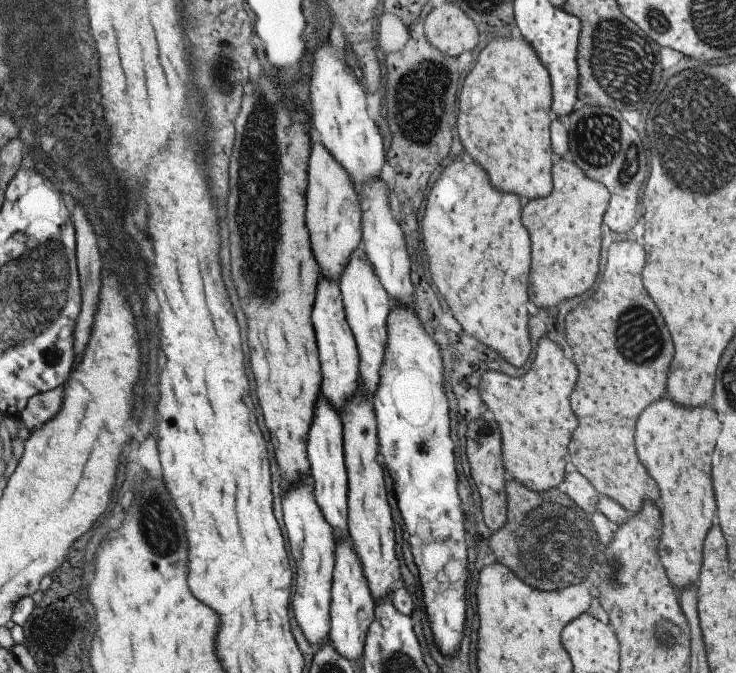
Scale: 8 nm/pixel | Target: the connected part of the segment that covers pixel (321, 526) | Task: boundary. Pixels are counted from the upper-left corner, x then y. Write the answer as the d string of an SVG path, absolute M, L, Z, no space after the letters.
M299 476L295 480L295 488L289 488L283 494L281 508L283 508L283 526L289 540L289 554L295 560L295 592L291 598L293 616L303 636L307 638L307 644L319 649L326 642L330 630L330 589L335 542L331 526L325 522L319 506L315 504L313 492L315 490L310 476Z

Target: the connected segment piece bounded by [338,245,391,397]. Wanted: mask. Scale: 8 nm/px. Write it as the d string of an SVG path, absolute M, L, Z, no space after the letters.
M361 245L351 252L338 278L338 288L341 292L345 320L353 333L358 352L358 380L363 386L363 394L372 397L379 382L378 372L383 362L383 352L385 352L387 338L385 320L387 320L387 314L391 312L391 300L383 290L383 286L379 284L377 276L373 274L373 268L365 257L365 250Z

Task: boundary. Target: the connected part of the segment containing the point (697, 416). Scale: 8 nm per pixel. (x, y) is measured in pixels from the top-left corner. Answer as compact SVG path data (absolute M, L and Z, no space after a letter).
M659 398L645 406L635 422L635 450L647 474L657 482L661 500L661 536L658 557L673 588L691 584L701 566L705 532L715 512L713 486L709 478L709 460L719 434L717 414L709 408L683 408L671 400Z

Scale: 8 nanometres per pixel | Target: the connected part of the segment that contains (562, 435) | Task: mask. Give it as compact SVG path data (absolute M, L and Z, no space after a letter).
M541 338L523 376L511 378L489 370L479 382L481 400L487 404L499 427L504 471L508 479L533 492L556 488L563 480L567 444L577 426L567 396L575 386L578 370L572 359L564 354L551 340Z

